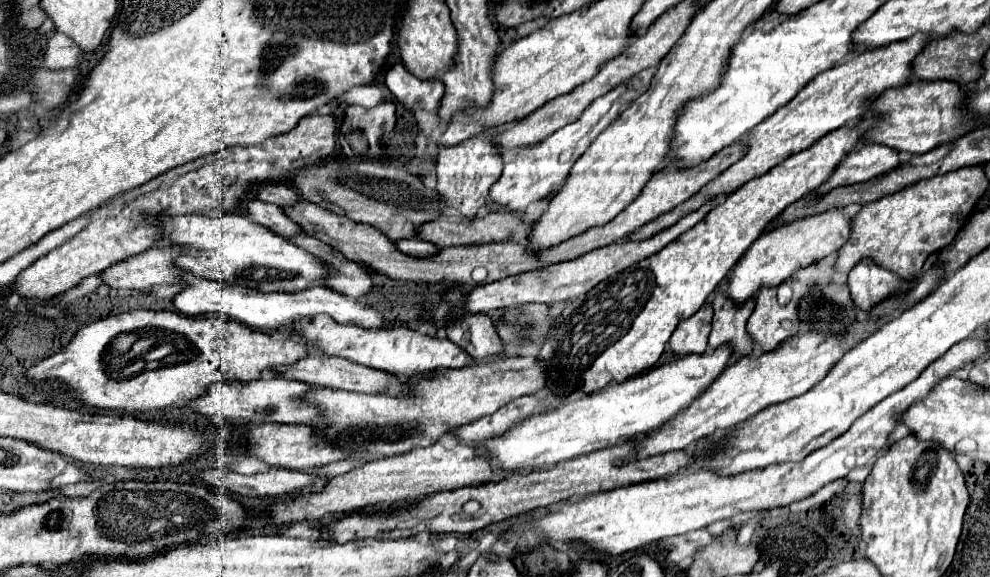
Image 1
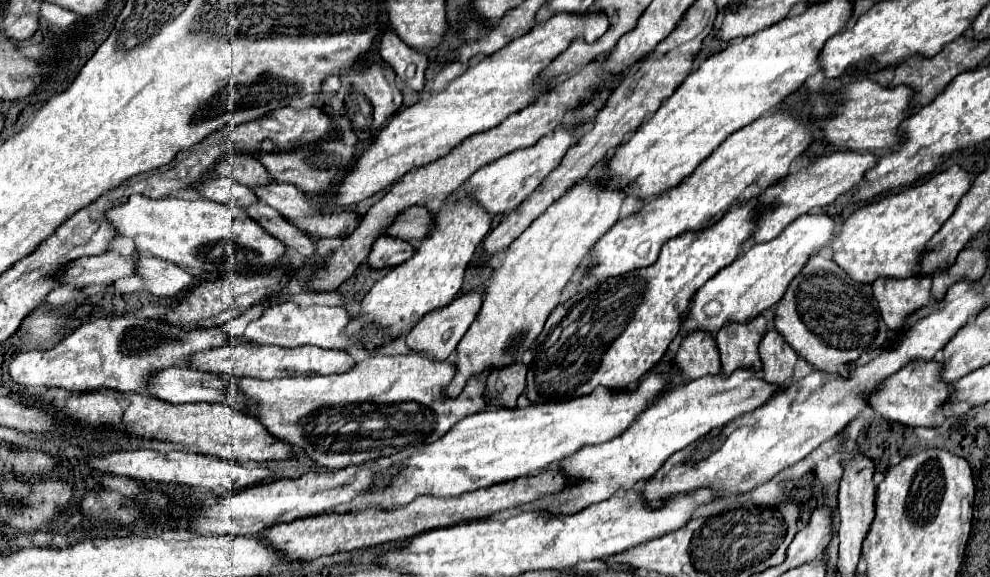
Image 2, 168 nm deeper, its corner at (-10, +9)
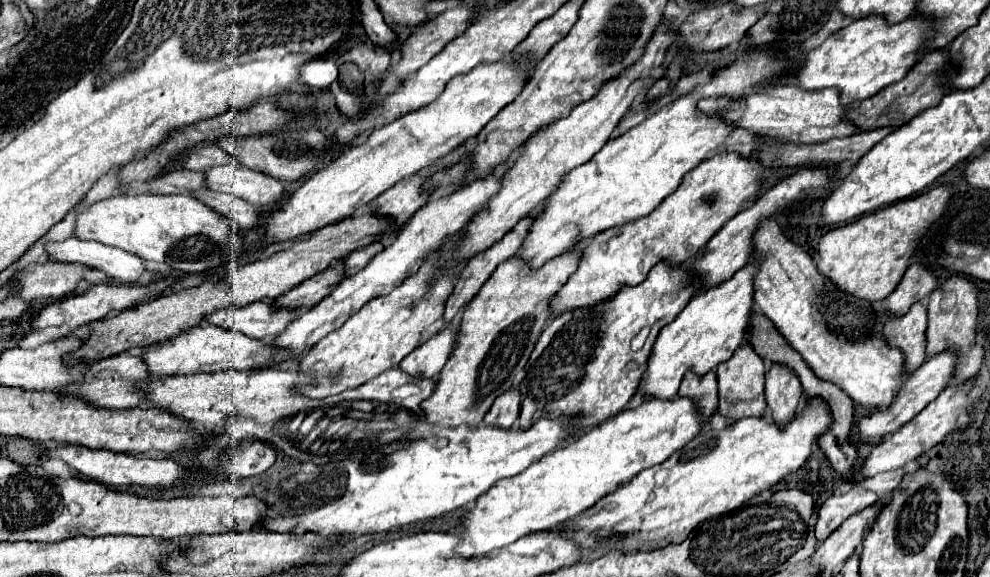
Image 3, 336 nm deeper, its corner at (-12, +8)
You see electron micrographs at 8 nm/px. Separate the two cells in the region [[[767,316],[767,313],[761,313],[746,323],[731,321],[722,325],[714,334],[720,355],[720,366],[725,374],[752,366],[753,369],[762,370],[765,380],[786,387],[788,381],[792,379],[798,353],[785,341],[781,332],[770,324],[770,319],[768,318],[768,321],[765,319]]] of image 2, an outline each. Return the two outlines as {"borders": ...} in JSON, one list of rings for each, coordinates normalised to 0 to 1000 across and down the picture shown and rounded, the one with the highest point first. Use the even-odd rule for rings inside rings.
{"borders":[[[[769,542],[754,560],[735,558],[721,579],[729,645],[738,648],[754,634],[770,641],[766,600],[778,562],[778,553],[773,553],[775,548]]],[[[777,562],[766,600],[770,645],[775,660],[794,671],[799,659],[806,612],[797,598],[789,575]]]]}

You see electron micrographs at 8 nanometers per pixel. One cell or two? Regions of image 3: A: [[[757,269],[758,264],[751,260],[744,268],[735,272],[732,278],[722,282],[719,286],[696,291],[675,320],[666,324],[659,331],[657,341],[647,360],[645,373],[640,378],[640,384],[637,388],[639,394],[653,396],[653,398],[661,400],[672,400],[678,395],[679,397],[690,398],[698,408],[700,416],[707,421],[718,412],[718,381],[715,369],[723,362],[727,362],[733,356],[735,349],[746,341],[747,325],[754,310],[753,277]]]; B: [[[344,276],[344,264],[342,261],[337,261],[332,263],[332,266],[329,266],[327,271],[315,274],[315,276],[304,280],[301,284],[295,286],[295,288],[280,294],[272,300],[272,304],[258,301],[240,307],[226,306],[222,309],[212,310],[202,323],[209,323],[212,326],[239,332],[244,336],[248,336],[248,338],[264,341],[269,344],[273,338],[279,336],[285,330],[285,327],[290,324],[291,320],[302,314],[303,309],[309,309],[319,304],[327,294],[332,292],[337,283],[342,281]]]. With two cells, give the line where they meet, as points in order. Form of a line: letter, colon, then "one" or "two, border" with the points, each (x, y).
A: two, border (714, 370), (708, 371), (701, 376), (691, 370), (688, 371), (680, 381), (678, 394)
B: two, border (272, 304), (271, 306), (275, 310), (280, 308), (300, 308), (302, 310)

